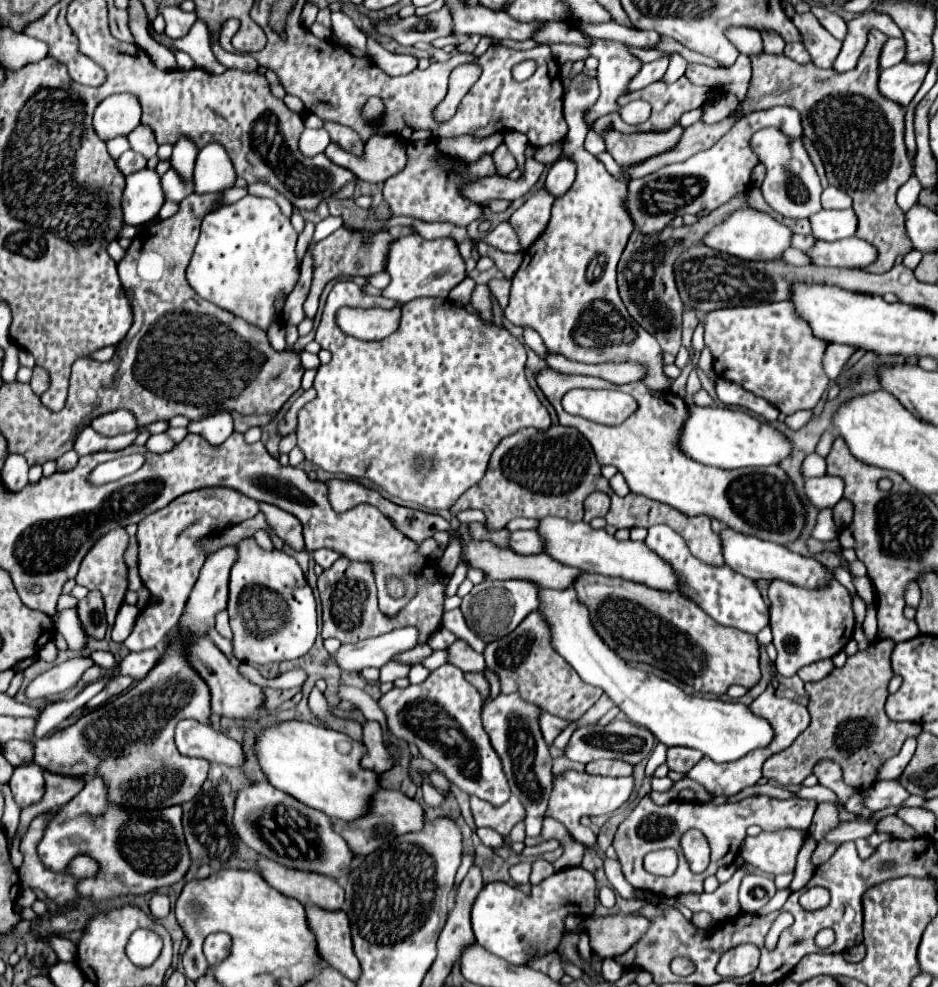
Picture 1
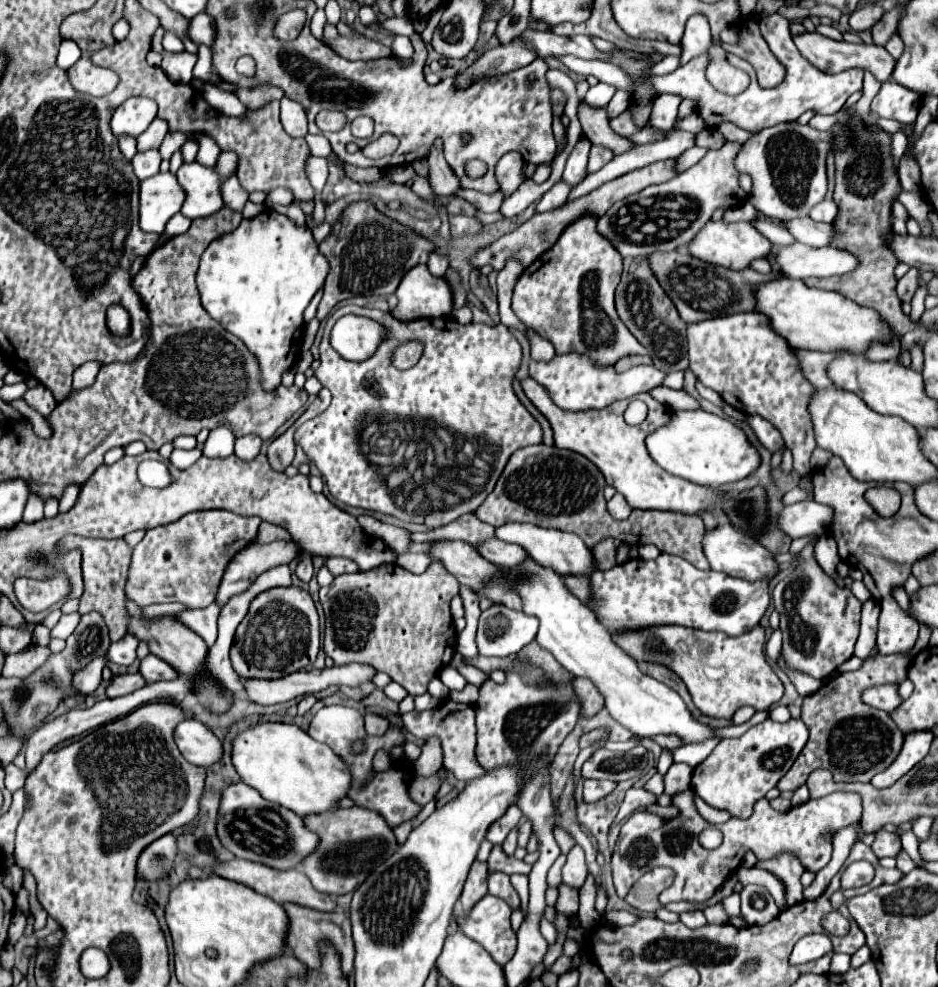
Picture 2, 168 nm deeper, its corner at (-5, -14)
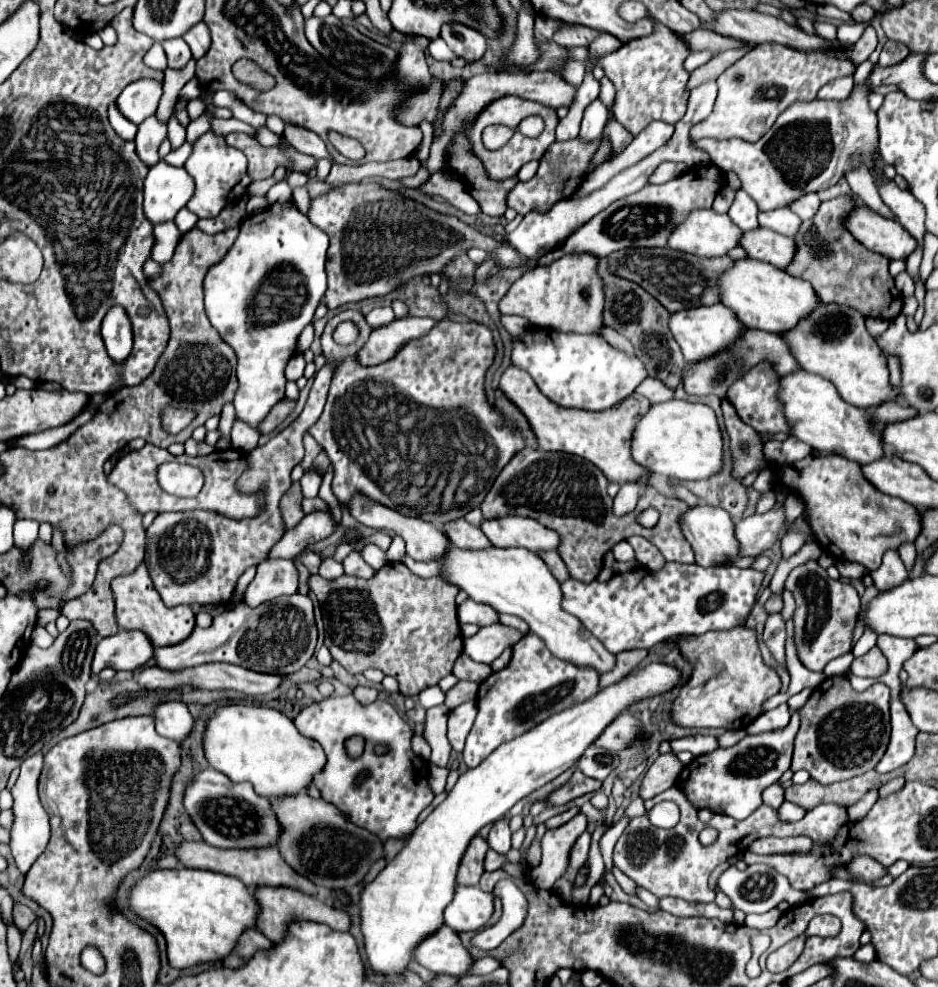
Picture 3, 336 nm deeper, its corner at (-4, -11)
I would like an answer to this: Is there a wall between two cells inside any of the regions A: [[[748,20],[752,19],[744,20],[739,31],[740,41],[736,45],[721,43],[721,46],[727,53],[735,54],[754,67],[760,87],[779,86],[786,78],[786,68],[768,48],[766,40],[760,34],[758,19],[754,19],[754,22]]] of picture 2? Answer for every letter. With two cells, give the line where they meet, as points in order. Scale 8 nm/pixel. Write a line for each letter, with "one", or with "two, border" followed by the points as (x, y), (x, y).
A: one

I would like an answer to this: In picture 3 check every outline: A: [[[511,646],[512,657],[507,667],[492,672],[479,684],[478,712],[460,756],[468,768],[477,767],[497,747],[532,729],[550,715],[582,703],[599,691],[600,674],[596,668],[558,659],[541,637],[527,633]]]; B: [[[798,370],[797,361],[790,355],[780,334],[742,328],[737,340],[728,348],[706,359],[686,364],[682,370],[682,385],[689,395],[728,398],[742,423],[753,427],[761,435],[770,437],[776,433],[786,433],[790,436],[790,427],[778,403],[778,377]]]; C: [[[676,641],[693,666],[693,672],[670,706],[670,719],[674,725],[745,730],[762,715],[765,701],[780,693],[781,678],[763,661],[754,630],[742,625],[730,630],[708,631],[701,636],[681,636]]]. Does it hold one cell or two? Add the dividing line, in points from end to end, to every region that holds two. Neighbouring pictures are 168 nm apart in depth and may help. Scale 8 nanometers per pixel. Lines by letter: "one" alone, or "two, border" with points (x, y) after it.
A: one
B: two, border (779, 376), (767, 362), (759, 362), (727, 390), (726, 397)
C: one

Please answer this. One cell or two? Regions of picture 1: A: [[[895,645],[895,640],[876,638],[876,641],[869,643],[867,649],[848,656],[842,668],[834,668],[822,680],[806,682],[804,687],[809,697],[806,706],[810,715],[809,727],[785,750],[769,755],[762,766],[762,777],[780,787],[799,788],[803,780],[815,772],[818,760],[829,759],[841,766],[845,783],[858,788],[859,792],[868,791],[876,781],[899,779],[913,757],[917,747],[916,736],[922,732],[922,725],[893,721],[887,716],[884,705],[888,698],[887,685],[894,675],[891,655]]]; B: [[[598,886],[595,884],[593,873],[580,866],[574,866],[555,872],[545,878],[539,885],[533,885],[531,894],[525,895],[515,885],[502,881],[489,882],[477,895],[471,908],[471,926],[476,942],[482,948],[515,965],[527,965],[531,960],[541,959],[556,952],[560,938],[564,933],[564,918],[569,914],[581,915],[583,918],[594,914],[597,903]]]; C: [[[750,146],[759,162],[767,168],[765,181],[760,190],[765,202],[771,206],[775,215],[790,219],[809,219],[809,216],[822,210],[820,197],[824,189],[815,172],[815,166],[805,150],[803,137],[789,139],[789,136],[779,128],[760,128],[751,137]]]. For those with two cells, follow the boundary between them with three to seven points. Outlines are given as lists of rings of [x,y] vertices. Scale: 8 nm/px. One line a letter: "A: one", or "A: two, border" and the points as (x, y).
A: two, border (915, 737), (909, 737), (900, 749), (877, 769), (875, 774), (876, 780)
B: one
C: one

